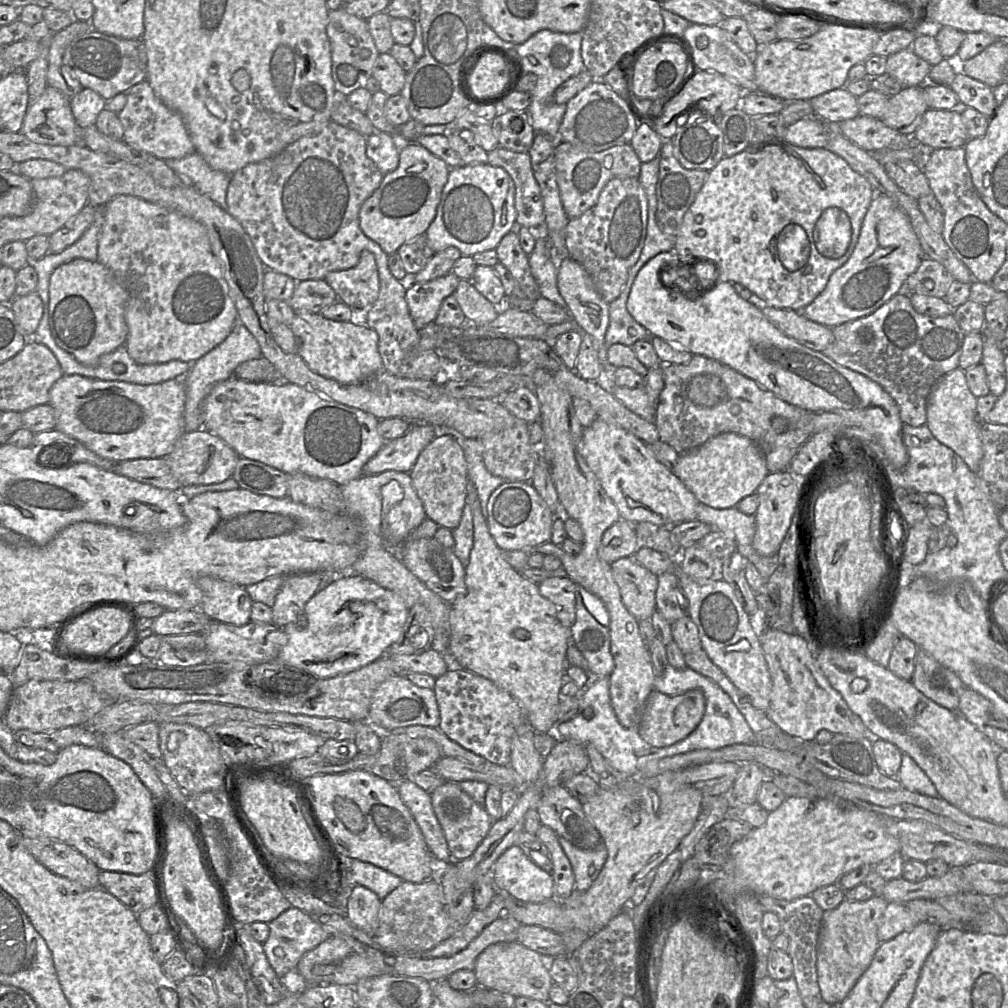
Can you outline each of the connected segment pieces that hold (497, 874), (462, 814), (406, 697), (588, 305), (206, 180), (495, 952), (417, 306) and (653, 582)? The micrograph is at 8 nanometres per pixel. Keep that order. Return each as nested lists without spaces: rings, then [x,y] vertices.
[[[513,845],[509,847],[495,862],[491,879],[494,887],[505,891],[520,901],[540,903],[554,898],[554,882],[551,873],[536,866],[523,852]]]
[[[445,782],[430,793],[433,811],[444,832],[452,860],[471,856],[488,834],[493,819],[485,808],[465,793],[458,783]]]
[[[404,674],[391,676],[382,682],[374,692],[368,722],[379,732],[380,736],[414,725],[439,728],[440,712],[434,689],[418,687]]]
[[[569,256],[563,259],[558,266],[557,285],[561,296],[569,308],[570,316],[578,323],[583,333],[587,333],[592,337],[593,346],[598,353],[599,362],[605,372],[603,381],[599,384],[606,391],[611,392],[612,371],[616,368],[610,366],[605,346],[605,334],[609,325],[609,304],[601,297],[587,271]]]
[[[197,152],[181,159],[166,159],[165,162],[174,172],[226,210],[229,174],[211,168]]]
[[[517,941],[497,942],[489,945],[483,950],[475,961],[474,973],[479,986],[497,990],[509,997],[528,997],[544,1003],[549,1001],[549,990],[552,979],[548,971],[548,962],[552,959],[545,959],[540,954],[523,946]]]
[[[451,271],[430,281],[414,283],[407,289],[409,312],[419,331],[435,320],[442,302],[455,292],[459,281]]]
[[[633,557],[612,562],[610,569],[627,610],[637,621],[651,619],[656,610],[658,577]]]

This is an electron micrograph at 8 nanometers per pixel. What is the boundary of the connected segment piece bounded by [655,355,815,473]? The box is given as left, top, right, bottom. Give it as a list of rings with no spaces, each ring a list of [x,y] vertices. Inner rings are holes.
[[[692,355],[691,360],[685,364],[664,364],[664,388],[660,393],[656,410],[655,425],[659,440],[671,446],[679,455],[691,451],[712,437],[722,433],[736,433],[751,439],[764,455],[769,473],[782,472],[789,469],[792,459],[801,446],[810,438],[810,431],[805,430],[813,419],[813,413],[799,406],[790,404],[772,391],[762,388],[753,379],[738,371],[721,364],[718,361],[701,355]],[[781,416],[788,420],[788,430],[777,433],[771,424],[774,417]]]

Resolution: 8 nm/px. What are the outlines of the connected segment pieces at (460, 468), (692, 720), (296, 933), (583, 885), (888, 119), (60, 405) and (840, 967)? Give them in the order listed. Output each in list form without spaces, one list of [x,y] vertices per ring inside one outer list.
[[[450,434],[437,435],[420,453],[409,471],[426,517],[439,527],[455,529],[461,520],[467,496],[467,464],[458,441]]]
[[[692,689],[678,696],[653,690],[645,703],[638,733],[654,747],[667,747],[687,737],[701,722],[705,712],[705,697],[700,689]]]
[[[293,906],[269,922],[268,925],[270,929],[269,937],[263,943],[263,949],[279,978],[283,978],[291,970],[296,969],[304,954],[331,936],[309,914]]]
[[[558,836],[558,840],[572,865],[575,890],[586,891],[597,879],[607,860],[606,845],[601,841],[591,850],[582,850],[562,837]]]
[[[923,86],[906,87],[890,97],[880,120],[886,126],[912,137],[928,109]]]
[[[64,374],[53,384],[49,396],[56,419],[54,429],[116,463],[165,457],[185,432],[186,385],[183,378],[141,385]]]
[[[880,895],[866,901],[844,899],[839,906],[824,911],[817,942],[817,982],[823,1001],[839,1005],[869,967],[880,945],[877,929],[888,902]]]

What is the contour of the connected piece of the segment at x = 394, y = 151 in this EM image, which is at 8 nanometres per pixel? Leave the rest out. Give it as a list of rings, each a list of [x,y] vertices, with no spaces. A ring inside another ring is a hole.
[[[375,131],[367,137],[366,154],[383,174],[398,167],[399,150],[400,143],[396,136]]]

